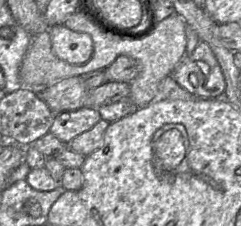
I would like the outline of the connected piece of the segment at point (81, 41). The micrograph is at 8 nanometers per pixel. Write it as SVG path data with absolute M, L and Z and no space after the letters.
M65 25L49 27L53 53L61 60L73 64L83 65L93 55L93 41L89 34L77 32Z

